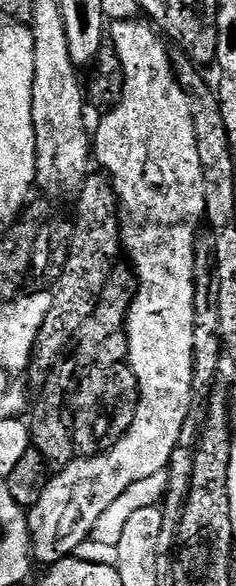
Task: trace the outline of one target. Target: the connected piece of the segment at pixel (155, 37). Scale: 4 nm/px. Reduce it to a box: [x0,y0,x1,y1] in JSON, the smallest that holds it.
[27,17,205,565]

